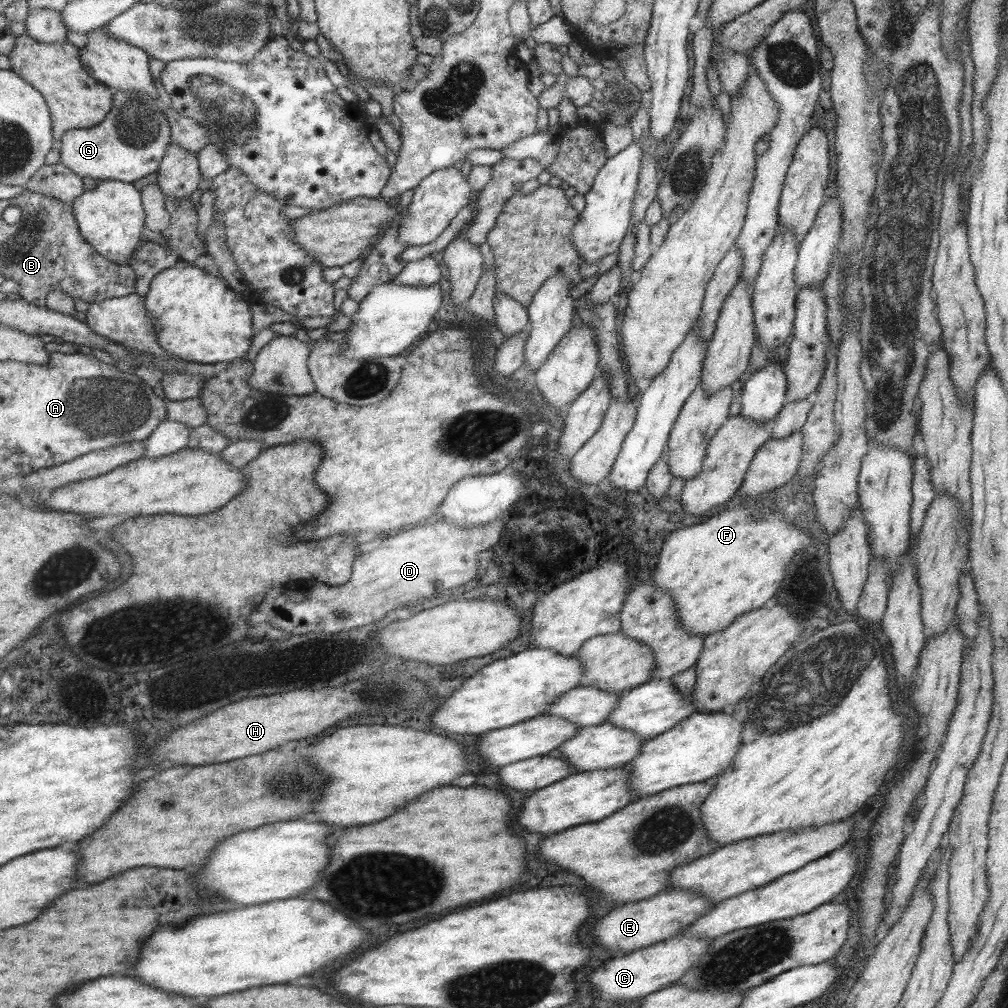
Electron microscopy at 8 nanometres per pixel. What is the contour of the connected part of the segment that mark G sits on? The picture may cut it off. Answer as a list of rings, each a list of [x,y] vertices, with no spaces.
[[[140,92],[114,93],[114,105],[107,118],[97,126],[67,131],[61,140],[60,162],[81,178],[117,180],[135,184],[157,172],[172,142],[170,119],[157,98]]]

